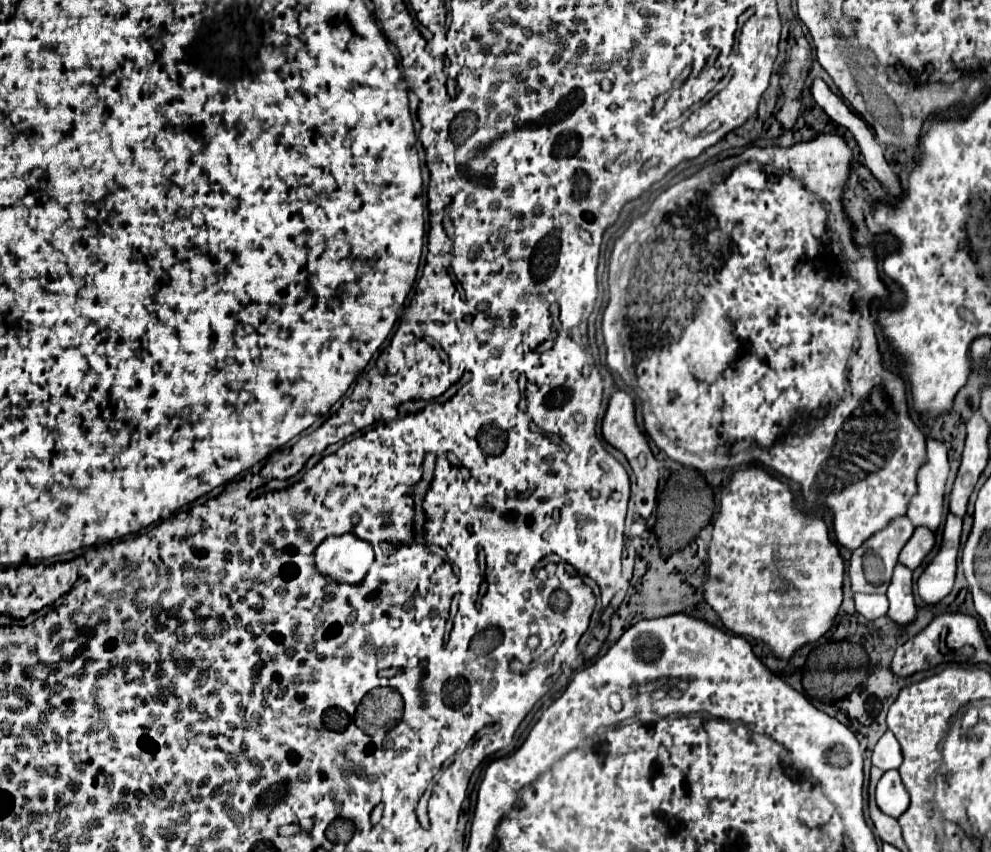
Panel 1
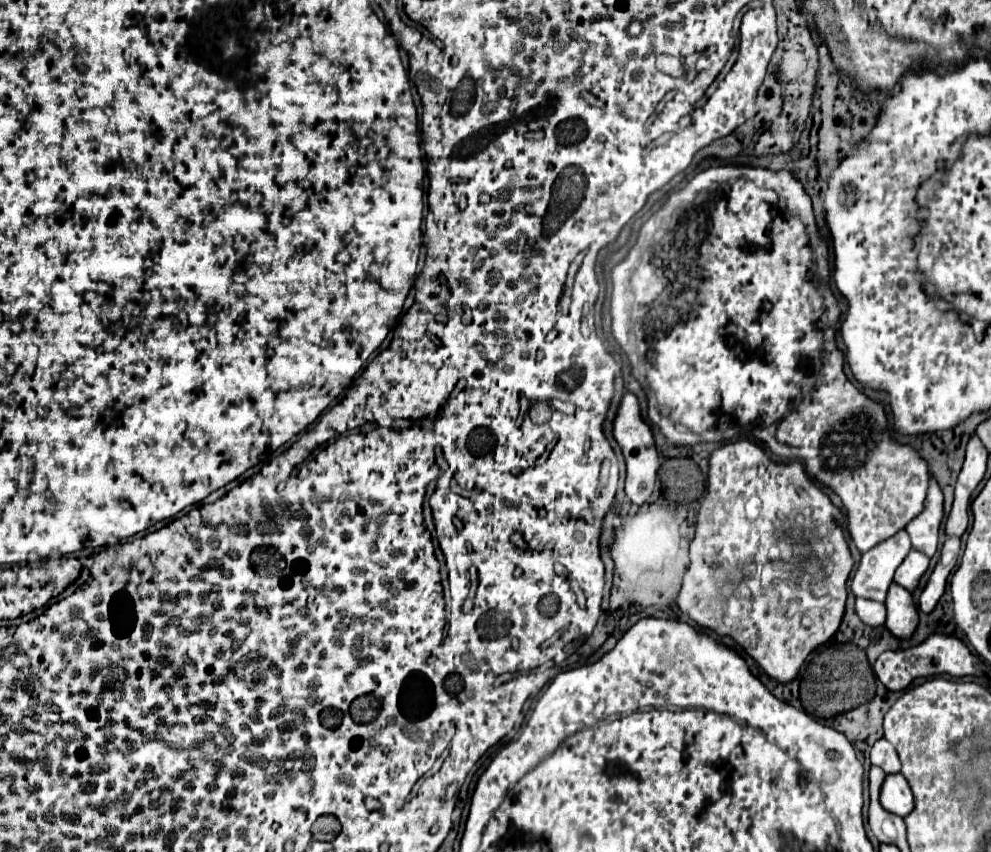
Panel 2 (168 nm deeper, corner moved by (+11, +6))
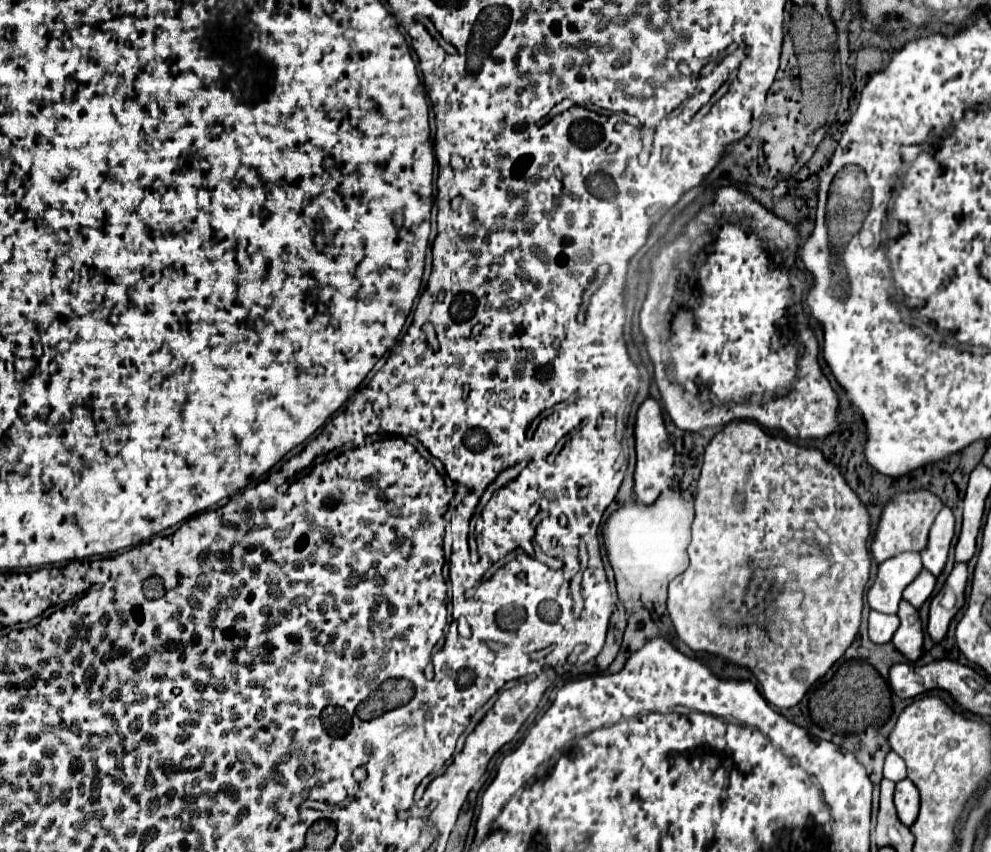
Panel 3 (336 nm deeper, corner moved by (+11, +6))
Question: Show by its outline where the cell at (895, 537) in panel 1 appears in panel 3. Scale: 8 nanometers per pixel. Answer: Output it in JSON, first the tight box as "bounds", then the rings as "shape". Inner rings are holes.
{"bounds":[866,553,922,613],"shape":[[[898,553],[896,557],[878,563],[874,583],[866,589],[866,601],[874,611],[896,613],[902,591],[920,573],[922,561],[918,553]]]}

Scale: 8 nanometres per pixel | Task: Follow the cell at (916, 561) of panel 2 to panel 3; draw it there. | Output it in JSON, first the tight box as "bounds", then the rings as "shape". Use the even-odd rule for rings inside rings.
{"bounds":[904,569,936,609],"shape":[[[922,569],[918,577],[904,589],[904,599],[918,609],[926,599],[930,599],[934,585],[936,585],[936,577],[932,577],[926,569]]]}

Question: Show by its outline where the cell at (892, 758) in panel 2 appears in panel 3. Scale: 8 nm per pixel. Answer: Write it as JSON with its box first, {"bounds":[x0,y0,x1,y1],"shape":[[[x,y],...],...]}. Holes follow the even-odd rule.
{"bounds":[884,751,906,783],"shape":[[[888,751],[886,759],[884,759],[884,777],[894,783],[906,777],[906,765],[894,751]]]}

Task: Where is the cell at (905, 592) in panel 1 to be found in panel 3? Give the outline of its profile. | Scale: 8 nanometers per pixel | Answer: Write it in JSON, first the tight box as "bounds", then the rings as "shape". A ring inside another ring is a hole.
{"bounds":[892,599,924,661],"shape":[[[902,599],[900,609],[898,609],[898,619],[900,619],[900,627],[894,633],[892,643],[910,661],[916,661],[922,655],[922,637],[924,637],[918,611],[908,601]]]}

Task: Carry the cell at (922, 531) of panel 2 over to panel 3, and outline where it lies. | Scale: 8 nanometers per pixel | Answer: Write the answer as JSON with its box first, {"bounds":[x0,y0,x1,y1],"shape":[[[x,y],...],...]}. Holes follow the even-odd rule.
{"bounds":[920,507,954,577],"shape":[[[942,507],[932,525],[932,531],[928,533],[928,549],[924,549],[924,553],[920,553],[924,567],[930,573],[934,573],[936,577],[944,569],[952,537],[954,537],[954,515],[952,515],[950,507]]]}

